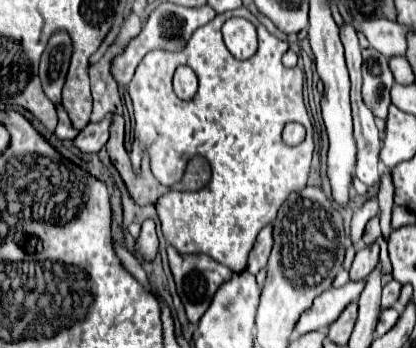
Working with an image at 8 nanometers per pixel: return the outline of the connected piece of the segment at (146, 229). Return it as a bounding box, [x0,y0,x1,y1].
[135,219,157,261]

